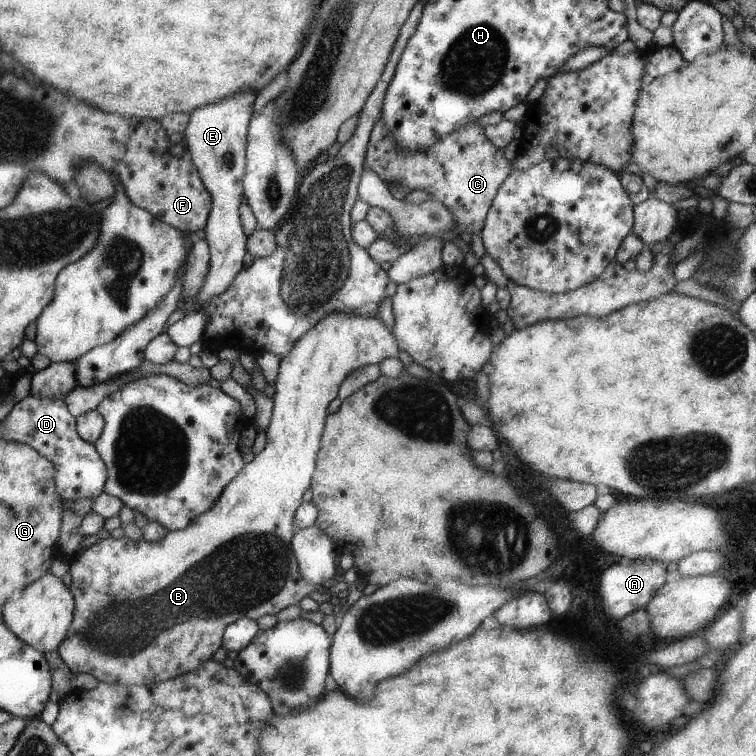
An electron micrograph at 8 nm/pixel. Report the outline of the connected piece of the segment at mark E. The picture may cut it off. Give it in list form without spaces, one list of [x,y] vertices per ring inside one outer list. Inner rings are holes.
[[[248,88],[220,102],[204,104],[204,107],[196,108],[196,111],[188,114],[188,126],[184,130],[188,157],[198,170],[212,200],[205,238],[210,252],[210,264],[202,288],[196,296],[196,311],[210,300],[223,295],[244,264],[242,260],[246,256],[246,236],[242,232],[238,208],[242,204],[242,194],[246,194],[243,177],[246,175],[247,165],[247,133],[254,118],[257,98],[256,93]]]

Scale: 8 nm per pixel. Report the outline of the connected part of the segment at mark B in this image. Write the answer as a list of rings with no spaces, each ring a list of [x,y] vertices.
[[[331,313],[314,325],[309,332],[306,332],[295,343],[292,351],[279,362],[276,388],[272,398],[273,410],[269,425],[265,430],[267,441],[264,450],[256,456],[250,457],[247,467],[231,481],[231,484],[227,485],[227,488],[224,488],[223,495],[216,500],[211,510],[204,512],[185,530],[170,531],[158,543],[144,540],[132,542],[126,536],[119,540],[109,537],[105,540],[98,540],[96,544],[86,548],[78,560],[70,563],[73,578],[71,590],[75,594],[77,610],[68,639],[64,640],[59,652],[72,671],[76,675],[92,674],[100,681],[111,684],[119,683],[123,686],[160,683],[184,675],[186,672],[196,671],[200,664],[208,663],[208,660],[213,658],[213,654],[223,646],[223,636],[226,634],[227,628],[232,623],[236,623],[236,620],[247,617],[257,621],[264,615],[277,615],[283,608],[299,604],[302,598],[308,596],[312,590],[316,590],[316,586],[303,578],[291,540],[296,533],[294,530],[295,512],[302,506],[302,496],[311,486],[311,480],[314,478],[318,466],[318,452],[322,446],[323,432],[327,422],[326,408],[338,396],[340,384],[353,370],[363,367],[365,364],[380,364],[386,358],[398,358],[398,352],[401,352],[401,349],[394,334],[390,334],[390,330],[386,330],[382,320],[376,316],[364,317],[355,313]]]

